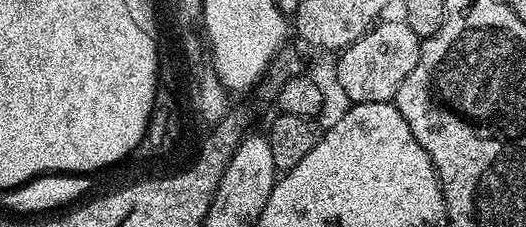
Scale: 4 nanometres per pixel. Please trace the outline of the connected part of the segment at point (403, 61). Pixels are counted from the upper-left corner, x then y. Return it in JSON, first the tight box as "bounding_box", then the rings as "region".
{"bounding_box":[337,21,422,104],"region":[[[405,21],[381,23],[371,26],[366,34],[337,56],[338,83],[351,104],[391,102],[400,85],[404,85],[404,77],[408,77],[418,64],[422,52],[420,36],[412,33]]]}

